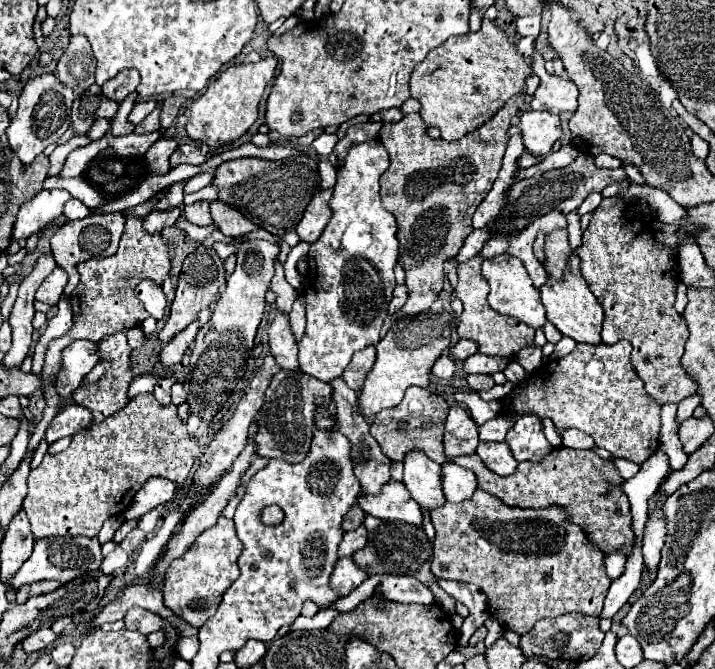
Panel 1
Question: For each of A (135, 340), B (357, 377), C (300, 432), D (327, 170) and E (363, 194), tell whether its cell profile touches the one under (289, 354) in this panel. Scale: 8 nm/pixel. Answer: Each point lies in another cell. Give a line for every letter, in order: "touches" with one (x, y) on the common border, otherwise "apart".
A: apart
B: apart
C: touches (288, 370)
D: apart
E: touches (298, 356)

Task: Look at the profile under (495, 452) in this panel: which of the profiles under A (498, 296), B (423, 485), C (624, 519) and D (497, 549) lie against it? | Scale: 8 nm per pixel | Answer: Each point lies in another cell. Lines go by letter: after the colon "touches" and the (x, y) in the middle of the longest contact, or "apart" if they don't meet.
A: apart
B: apart
C: touches (492, 470)
D: apart

